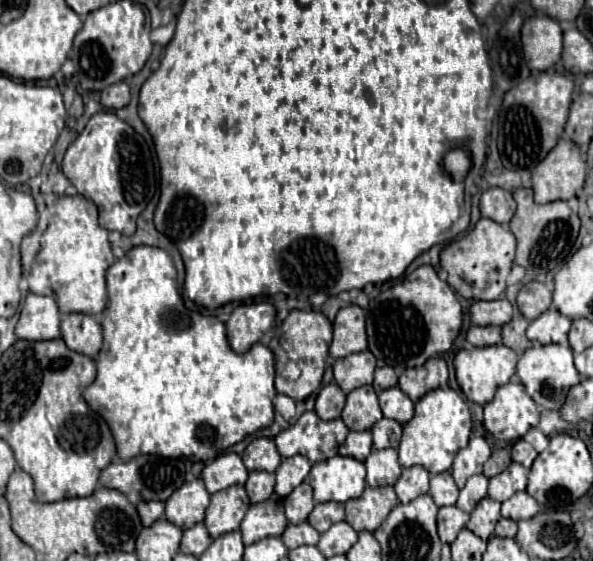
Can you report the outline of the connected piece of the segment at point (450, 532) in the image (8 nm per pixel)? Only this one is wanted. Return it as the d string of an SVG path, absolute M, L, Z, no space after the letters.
M442 506L438 510L438 536L444 544L454 542L454 538L458 536L458 532L462 528L466 528L468 522L468 514L458 510L456 506Z

